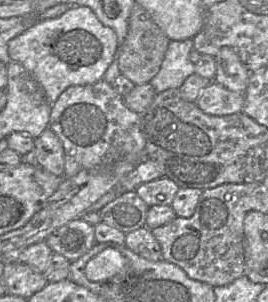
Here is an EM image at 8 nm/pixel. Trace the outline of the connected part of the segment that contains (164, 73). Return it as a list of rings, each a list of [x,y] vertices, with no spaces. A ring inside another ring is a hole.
[[[171,40],[158,74],[150,81],[157,93],[168,89],[179,89],[188,76],[195,73],[195,65],[189,55],[193,40]]]

